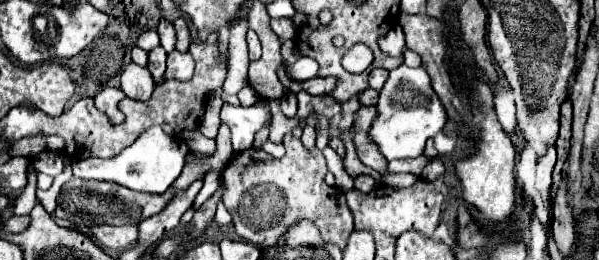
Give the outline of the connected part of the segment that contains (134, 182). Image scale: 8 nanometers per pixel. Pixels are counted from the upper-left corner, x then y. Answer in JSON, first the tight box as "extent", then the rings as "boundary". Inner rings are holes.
{"extent":[72,131,188,195],"boundary":[[[144,131],[120,155],[110,157],[110,159],[90,157],[90,159],[84,159],[84,161],[74,161],[72,169],[74,169],[74,175],[80,177],[80,179],[112,181],[112,183],[124,185],[124,187],[134,189],[134,191],[144,191],[144,193],[156,193],[156,195],[160,195],[182,173],[186,153],[188,153],[188,147],[186,147],[186,143],[182,139],[166,135],[164,131]]]}

